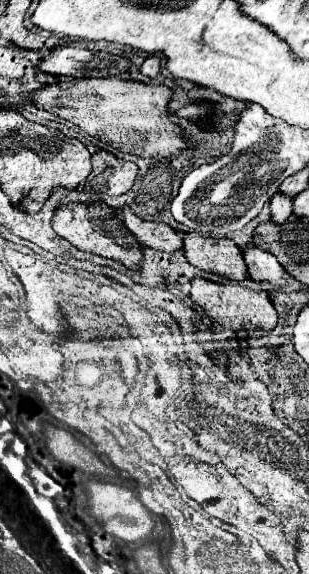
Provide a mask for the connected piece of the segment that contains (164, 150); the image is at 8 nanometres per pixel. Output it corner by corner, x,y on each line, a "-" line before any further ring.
78,78
78,80
42,86
42,88
34,90
28,96
28,100
40,110
48,110
48,112
72,122
82,132
100,140
106,146
112,146
116,150
122,150
122,152
128,152
134,156
142,156
142,158
168,158
168,156
176,156
178,152
192,146
182,136
178,126
174,126
168,120
168,102
170,102
172,94
174,92
170,88
166,88
164,84
142,84
142,82
134,82
134,80
122,80
122,78

